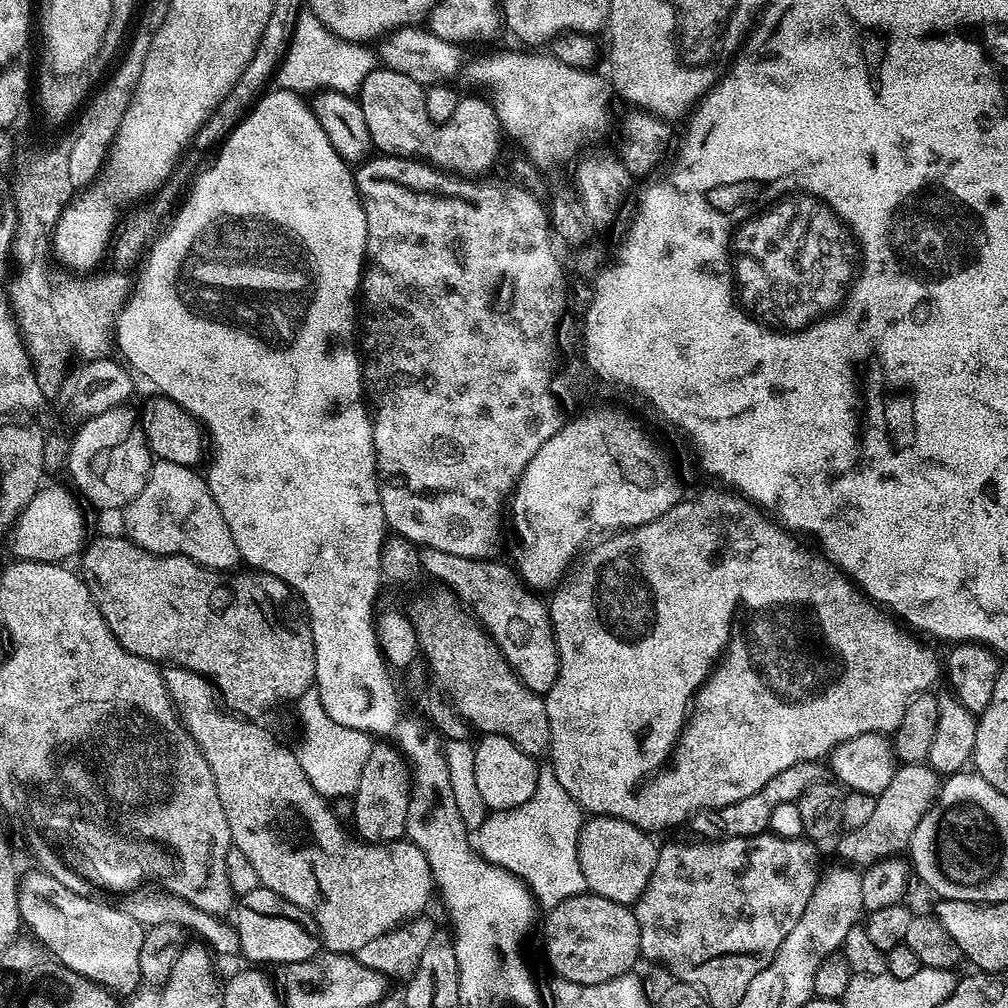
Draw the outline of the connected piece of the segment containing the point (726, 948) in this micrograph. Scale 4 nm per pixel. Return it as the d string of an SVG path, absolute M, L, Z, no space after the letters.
M762 832L759 836L725 837L718 842L708 844L668 844L659 849L657 864L654 866L652 877L646 886L644 893L634 903L636 921L638 922L638 934L640 935L640 954L646 961L653 960L675 975L679 983L687 984L687 977L692 975L690 968L702 968L706 962L714 962L716 956L733 956L739 961L748 961L753 966L765 968L774 958L776 951L782 946L786 934L794 930L798 918L802 918L802 910L806 910L806 902L810 902L812 892L816 888L816 882L822 875L820 868L820 852L815 843L807 838L780 838L771 832Z

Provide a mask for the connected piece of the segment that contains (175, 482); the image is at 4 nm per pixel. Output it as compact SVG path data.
M156 460L146 486L123 509L125 535L147 552L160 556L186 556L199 564L204 548L196 552L200 536L192 536L188 528L196 524L196 520L192 520L192 512L200 516L200 504L196 504L196 500L200 500L200 496L208 496L210 490L207 479L196 471L191 465Z

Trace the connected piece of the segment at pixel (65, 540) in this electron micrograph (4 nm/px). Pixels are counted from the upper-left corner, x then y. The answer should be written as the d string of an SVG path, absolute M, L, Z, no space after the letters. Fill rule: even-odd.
M41 487L36 497L21 512L20 519L14 525L11 540L13 557L47 564L68 562L68 559L76 551L77 555L86 544L84 516L80 513L79 502L64 488Z

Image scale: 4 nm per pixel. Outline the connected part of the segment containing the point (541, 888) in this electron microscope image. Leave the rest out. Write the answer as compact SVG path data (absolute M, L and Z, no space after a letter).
M551 763L539 765L538 782L534 786L534 794L520 807L510 811L491 811L488 818L478 828L476 849L485 860L498 865L513 873L528 886L537 905L541 909L549 910L558 906L564 899L583 893L587 889L586 880L582 876L578 862L578 838L580 827L586 820L585 813L579 804L566 794L562 782L554 774Z

